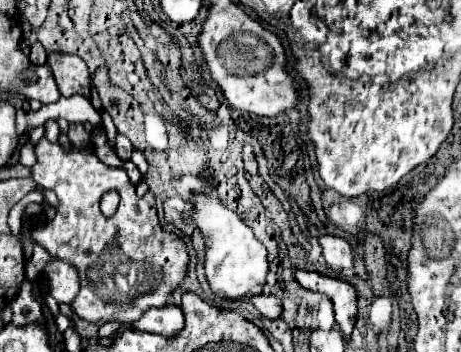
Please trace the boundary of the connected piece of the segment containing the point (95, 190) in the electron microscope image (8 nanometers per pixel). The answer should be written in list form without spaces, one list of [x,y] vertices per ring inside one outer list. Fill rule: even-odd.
[[[40,139],[36,143],[36,159],[38,161],[32,167],[34,181],[40,187],[52,189],[58,195],[60,205],[58,205],[56,217],[52,221],[48,221],[46,225],[32,231],[32,239],[38,241],[52,257],[58,257],[58,259],[62,259],[78,269],[80,293],[72,303],[72,309],[76,311],[76,315],[90,321],[90,323],[96,323],[96,325],[104,325],[108,321],[134,323],[142,317],[144,311],[148,311],[152,307],[166,307],[172,301],[174,289],[188,275],[190,257],[188,257],[188,249],[186,249],[184,239],[178,237],[176,233],[166,231],[160,225],[152,191],[138,197],[136,187],[132,185],[130,177],[126,175],[126,169],[104,165],[90,149],[64,151],[58,143],[50,143],[48,139]],[[112,189],[120,193],[120,207],[108,219],[102,215],[98,203],[100,203],[100,197]]]

